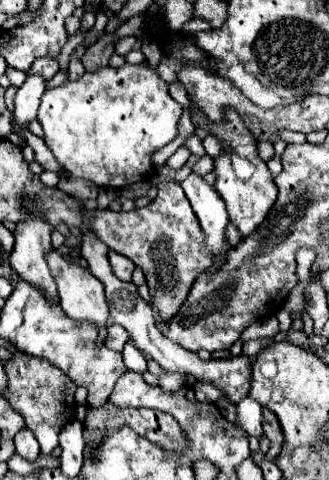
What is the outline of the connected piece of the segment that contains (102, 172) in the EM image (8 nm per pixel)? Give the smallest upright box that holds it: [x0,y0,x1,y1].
[37,64,181,188]

